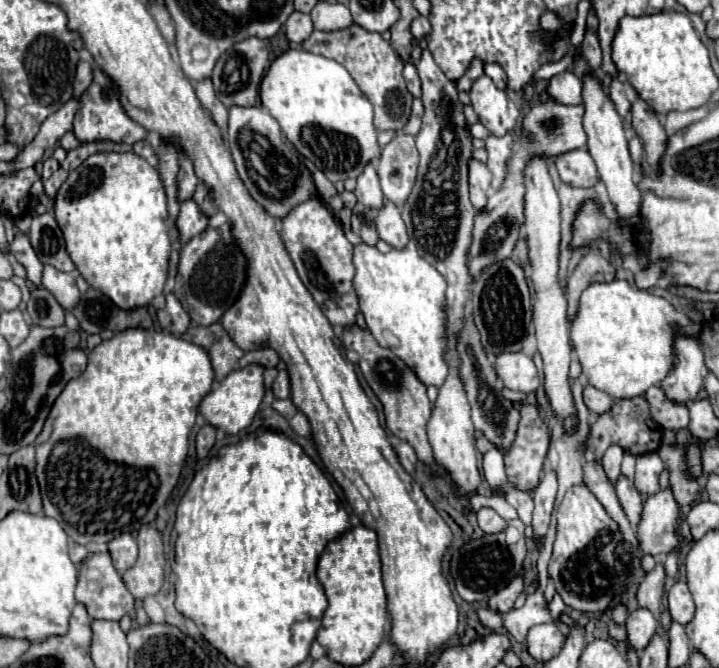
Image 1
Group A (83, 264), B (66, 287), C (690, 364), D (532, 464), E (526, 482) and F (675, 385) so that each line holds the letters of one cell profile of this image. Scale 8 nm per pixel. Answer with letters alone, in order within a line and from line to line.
A
B
C F
D E

